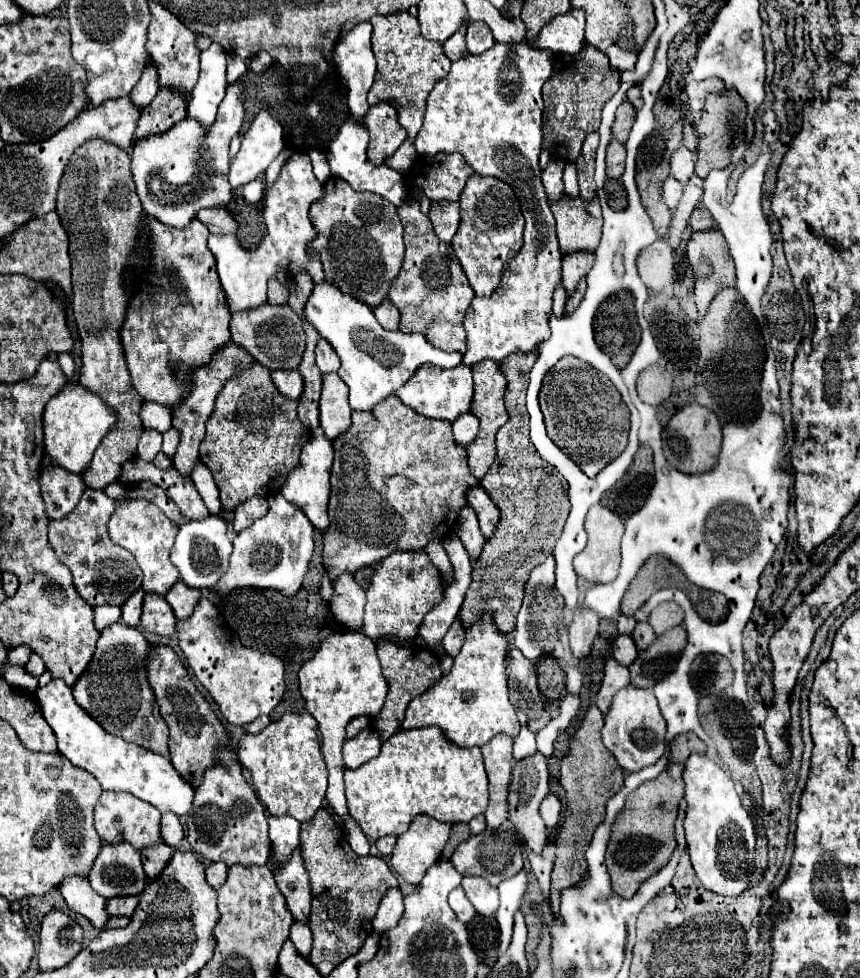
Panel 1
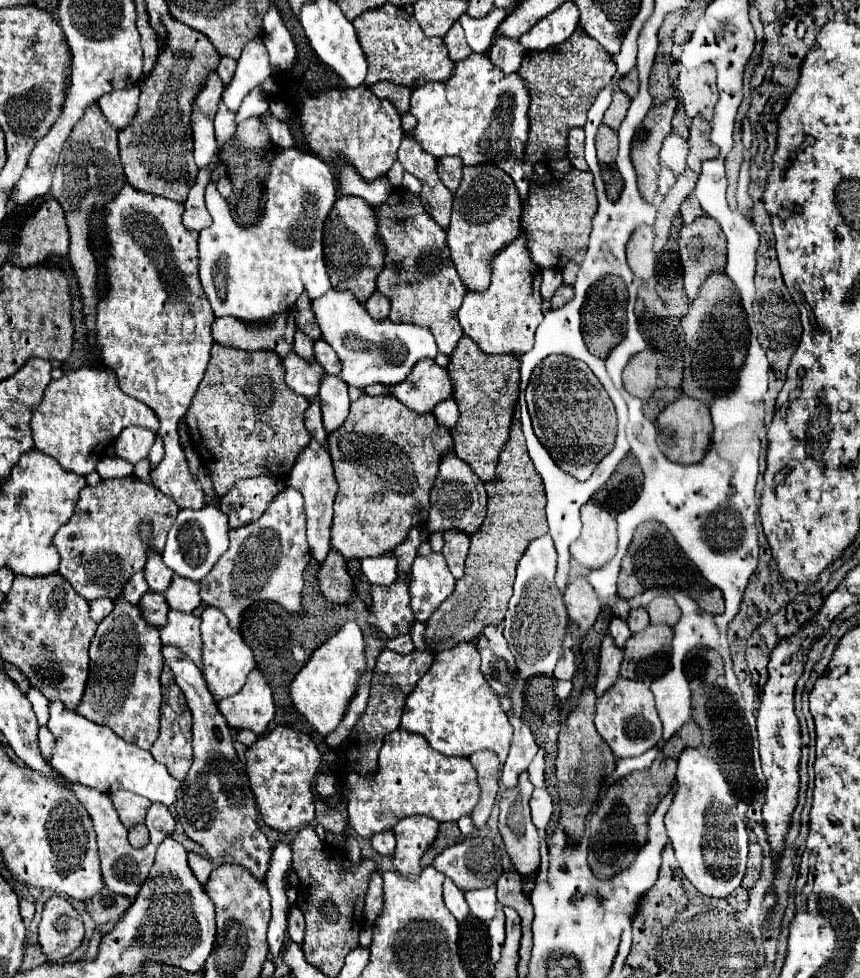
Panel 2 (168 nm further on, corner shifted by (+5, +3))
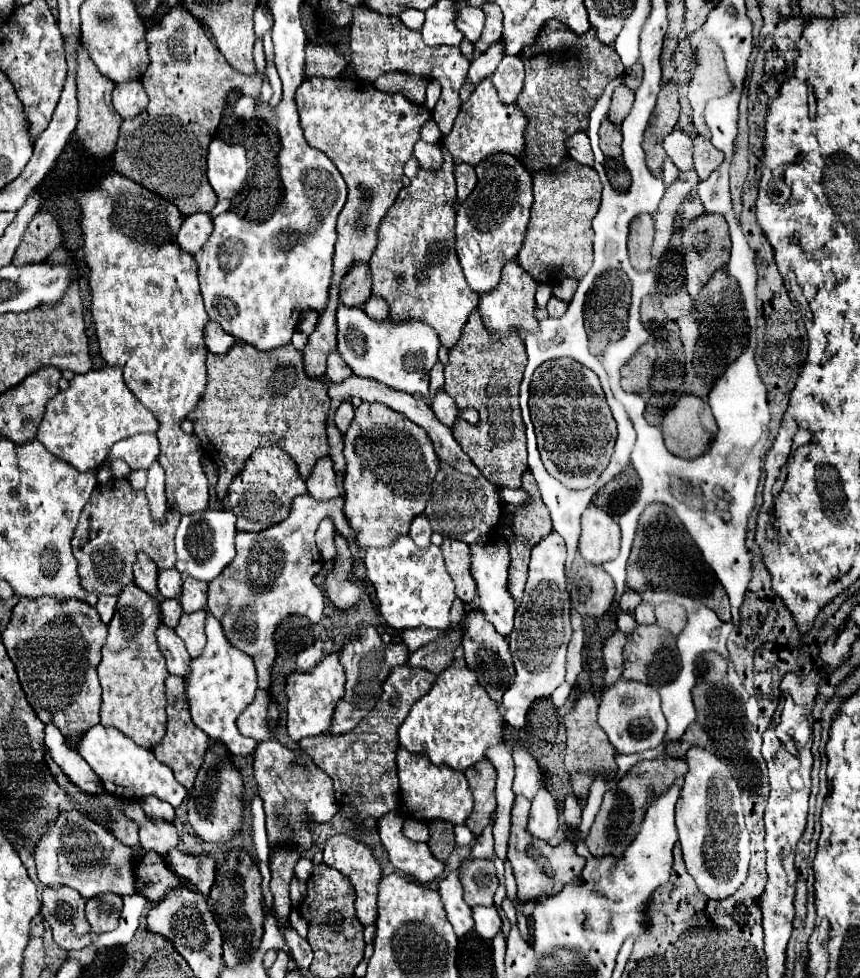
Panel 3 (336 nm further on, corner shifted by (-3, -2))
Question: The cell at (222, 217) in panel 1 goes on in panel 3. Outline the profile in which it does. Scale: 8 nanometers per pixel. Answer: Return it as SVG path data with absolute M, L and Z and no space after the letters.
M194 213L184 219L178 231L178 247L184 253L194 255L210 237L212 233L212 219L208 213Z

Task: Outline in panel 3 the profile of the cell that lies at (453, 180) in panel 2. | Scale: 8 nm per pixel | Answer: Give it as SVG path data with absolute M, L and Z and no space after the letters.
M458 163L454 169L454 177L456 177L456 195L458 195L458 203L462 203L470 191L476 185L476 173L474 167L468 163Z

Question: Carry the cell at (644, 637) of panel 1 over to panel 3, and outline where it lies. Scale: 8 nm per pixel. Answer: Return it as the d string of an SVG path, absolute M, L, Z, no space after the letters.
M640 603L634 611L634 617L636 617L636 623L644 623L644 625L652 625L656 621L654 607L650 603Z

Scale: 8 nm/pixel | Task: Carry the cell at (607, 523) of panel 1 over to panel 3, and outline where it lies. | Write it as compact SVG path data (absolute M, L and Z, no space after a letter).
M590 505L584 511L578 551L588 563L594 565L602 565L618 555L620 527L604 509Z

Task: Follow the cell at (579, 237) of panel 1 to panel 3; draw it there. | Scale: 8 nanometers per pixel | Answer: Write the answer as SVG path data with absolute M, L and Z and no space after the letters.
M564 157L556 167L544 167L532 173L534 203L532 217L526 229L518 265L538 283L554 285L558 279L582 279L592 267L592 219L600 205L600 179L592 167L586 167L570 157Z

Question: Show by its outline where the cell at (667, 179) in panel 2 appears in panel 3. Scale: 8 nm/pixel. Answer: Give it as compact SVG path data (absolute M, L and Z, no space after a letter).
M666 159L662 165L662 181L664 185L672 185L676 179L678 179L678 167L670 159Z

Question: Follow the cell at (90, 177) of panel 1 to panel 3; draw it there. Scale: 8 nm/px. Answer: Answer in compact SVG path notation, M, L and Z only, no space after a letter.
M80 41L80 45L78 45L78 49L76 49L76 57L78 57L78 59L76 59L76 63L78 63L78 67L76 67L76 89L78 89L76 97L78 97L80 115L78 115L78 127L76 127L76 131L74 131L74 139L82 145L84 151L88 151L88 153L92 153L92 155L98 155L98 157L110 155L110 153L114 151L114 147L116 147L118 129L120 129L120 123L122 123L122 117L118 115L118 111L114 109L112 99L110 99L112 89L114 89L114 83L112 83L110 79L104 79L104 75L102 75L102 73L98 71L98 67L92 63L92 59L90 59L86 47L82 45L82 41Z

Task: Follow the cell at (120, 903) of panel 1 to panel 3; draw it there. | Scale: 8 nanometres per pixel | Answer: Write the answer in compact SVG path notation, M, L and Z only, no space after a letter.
M94 899L86 903L86 919L88 919L94 933L106 933L106 931L116 929L116 919L118 917L120 917L120 911L116 911L116 909L110 909L110 911L96 909Z

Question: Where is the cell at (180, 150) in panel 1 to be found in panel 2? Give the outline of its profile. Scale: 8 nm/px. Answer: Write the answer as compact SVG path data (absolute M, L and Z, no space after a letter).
M254 38L254 42L248 42L248 46L244 46L242 56L238 58L234 78L226 84L222 92L222 102L226 104L226 108L232 114L236 114L244 96L250 90L262 86L266 78L270 78L270 74L272 74L272 68L270 68L266 46L262 38Z

